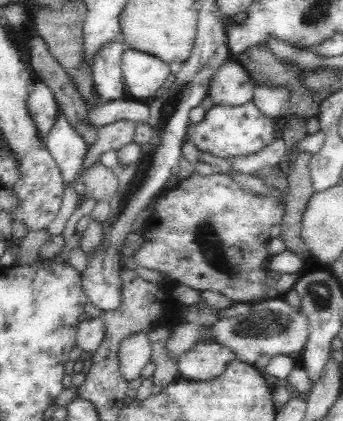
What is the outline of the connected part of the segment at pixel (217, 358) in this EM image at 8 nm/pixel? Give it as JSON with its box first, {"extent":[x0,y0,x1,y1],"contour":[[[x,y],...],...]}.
{"extent":[178,344,236,384],"contour":[[[199,344],[193,350],[181,356],[178,362],[179,378],[185,378],[196,384],[213,382],[236,360],[229,348],[219,344]]]}

